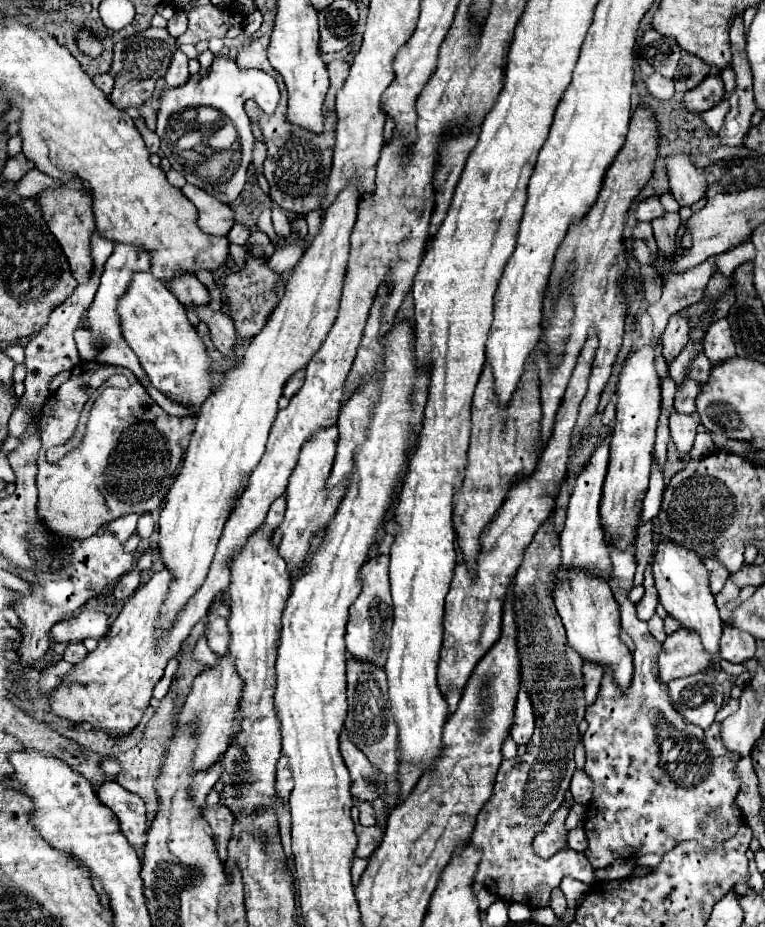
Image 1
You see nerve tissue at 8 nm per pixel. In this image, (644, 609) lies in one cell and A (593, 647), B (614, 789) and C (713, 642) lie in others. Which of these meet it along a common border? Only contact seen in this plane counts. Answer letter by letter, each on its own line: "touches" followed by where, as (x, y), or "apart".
A: apart
B: touches (637, 616)
C: touches (654, 583)

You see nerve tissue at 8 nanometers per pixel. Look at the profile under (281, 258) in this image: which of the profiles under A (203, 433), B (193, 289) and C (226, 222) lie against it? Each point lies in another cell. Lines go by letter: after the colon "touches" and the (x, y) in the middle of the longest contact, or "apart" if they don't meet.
A: touches (297, 262)
B: apart
C: apart

